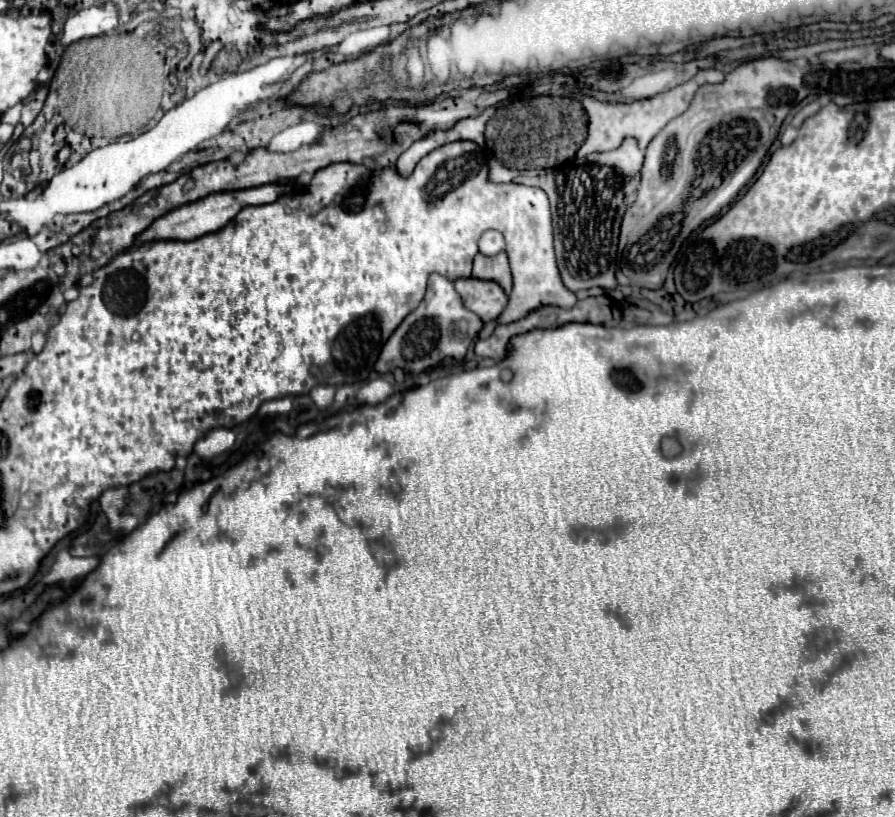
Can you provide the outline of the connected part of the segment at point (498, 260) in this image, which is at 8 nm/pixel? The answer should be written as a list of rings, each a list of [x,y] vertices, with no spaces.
[[[500,252],[496,256],[482,256],[478,254],[474,258],[474,272],[472,276],[480,280],[492,280],[502,286],[502,290],[508,294],[512,290],[512,276],[506,252]]]

